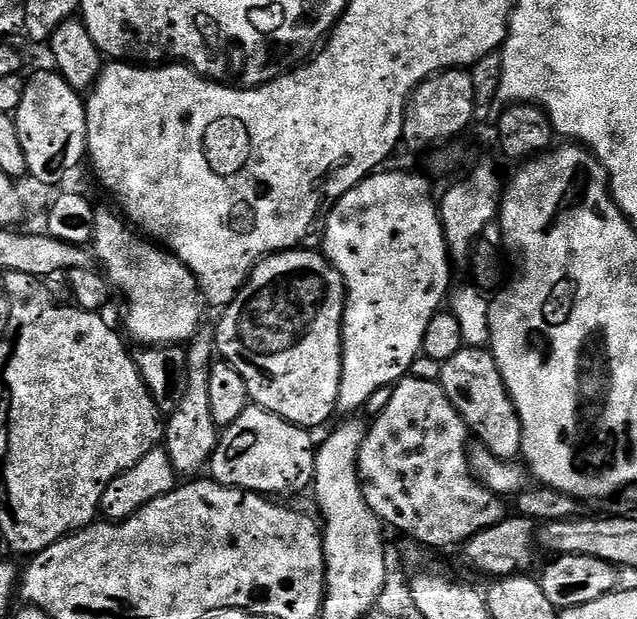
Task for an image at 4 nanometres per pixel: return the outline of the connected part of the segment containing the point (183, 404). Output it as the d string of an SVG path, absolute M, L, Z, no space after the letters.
M200 334L187 345L188 374L178 406L167 413L162 446L170 454L177 477L196 478L209 467L216 449L218 429L210 415L210 365L214 363L214 340Z

